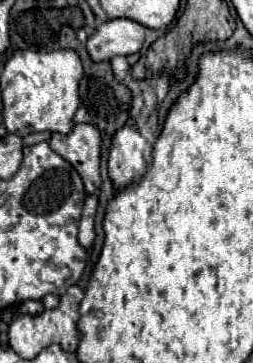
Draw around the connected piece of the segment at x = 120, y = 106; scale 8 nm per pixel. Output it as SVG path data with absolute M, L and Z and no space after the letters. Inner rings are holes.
M69 40L69 44L61 44L61 48L73 48L81 56L81 62L83 62L83 68L85 68L85 78L87 78L87 94L83 94L83 106L91 114L93 124L99 128L101 138L103 138L101 172L103 172L105 184L109 184L109 176L107 176L107 152L109 152L109 148L107 146L111 144L111 136L115 134L115 130L119 130L121 126L125 126L125 122L129 118L131 90L113 76L113 70L111 70L109 62L93 62L91 56L89 56L89 52L85 50L85 46L79 40Z

